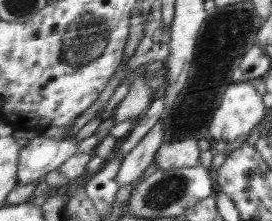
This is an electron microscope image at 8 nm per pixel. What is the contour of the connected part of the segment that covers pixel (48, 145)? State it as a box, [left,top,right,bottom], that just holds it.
[20,133,103,185]

